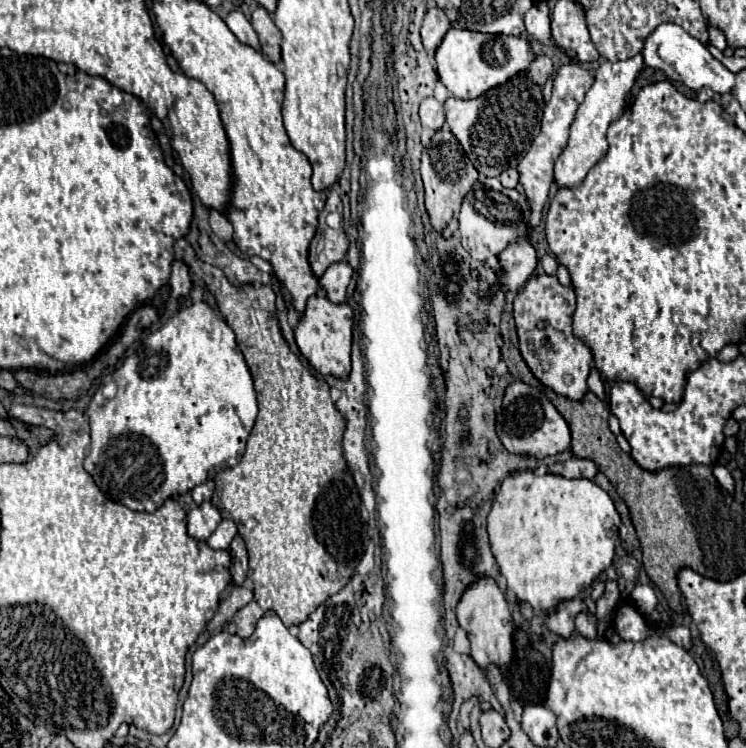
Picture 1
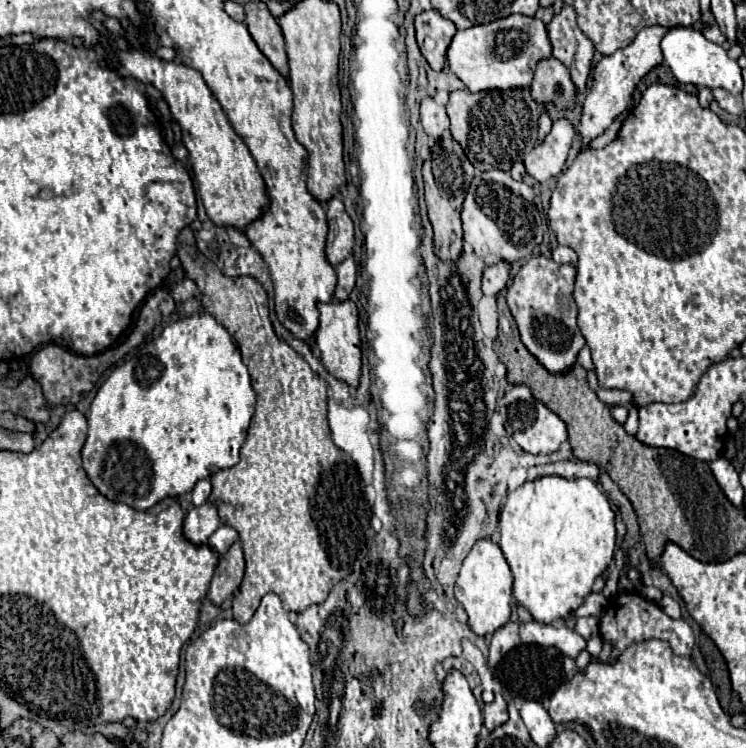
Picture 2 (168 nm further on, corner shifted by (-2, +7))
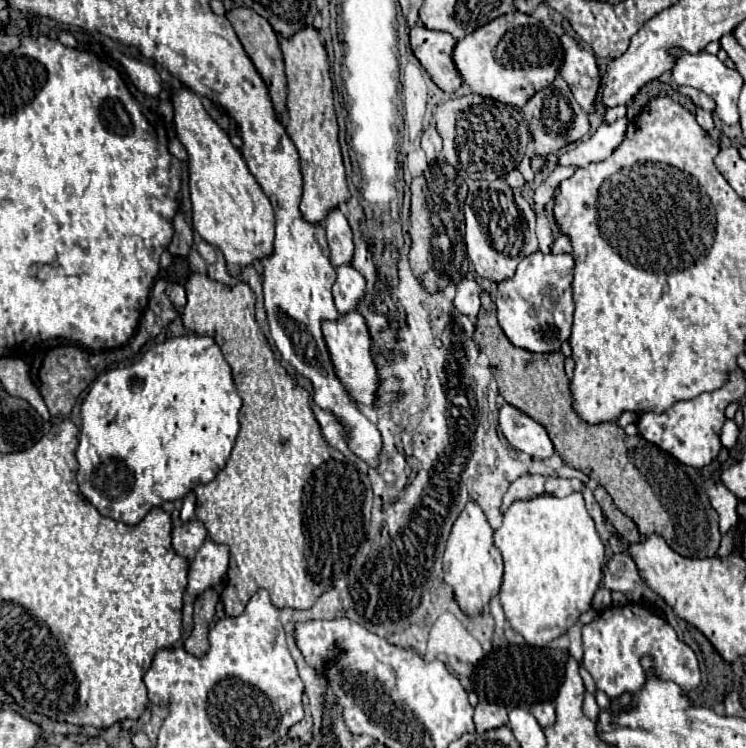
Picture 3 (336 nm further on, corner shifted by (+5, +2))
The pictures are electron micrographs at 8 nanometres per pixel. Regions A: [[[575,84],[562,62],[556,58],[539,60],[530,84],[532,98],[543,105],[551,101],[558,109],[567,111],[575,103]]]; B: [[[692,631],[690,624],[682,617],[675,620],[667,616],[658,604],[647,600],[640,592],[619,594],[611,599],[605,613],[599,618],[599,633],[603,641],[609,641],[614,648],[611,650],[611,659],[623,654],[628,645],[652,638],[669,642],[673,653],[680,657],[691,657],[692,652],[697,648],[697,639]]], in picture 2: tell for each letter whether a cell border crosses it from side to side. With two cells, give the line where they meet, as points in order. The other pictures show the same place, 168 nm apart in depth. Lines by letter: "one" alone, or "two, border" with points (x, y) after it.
A: one
B: one

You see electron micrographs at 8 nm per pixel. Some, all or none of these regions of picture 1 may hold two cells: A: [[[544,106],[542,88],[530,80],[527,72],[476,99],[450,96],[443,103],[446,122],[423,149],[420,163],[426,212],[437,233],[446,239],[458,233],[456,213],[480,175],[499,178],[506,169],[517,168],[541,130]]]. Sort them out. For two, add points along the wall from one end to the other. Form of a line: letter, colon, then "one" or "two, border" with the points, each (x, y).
A: two, border (445, 124), (458, 141), (470, 163), (480, 174)

